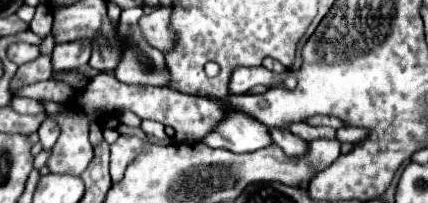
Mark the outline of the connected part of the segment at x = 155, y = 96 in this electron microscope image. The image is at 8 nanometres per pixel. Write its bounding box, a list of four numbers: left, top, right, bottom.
[47,72,225,176]

